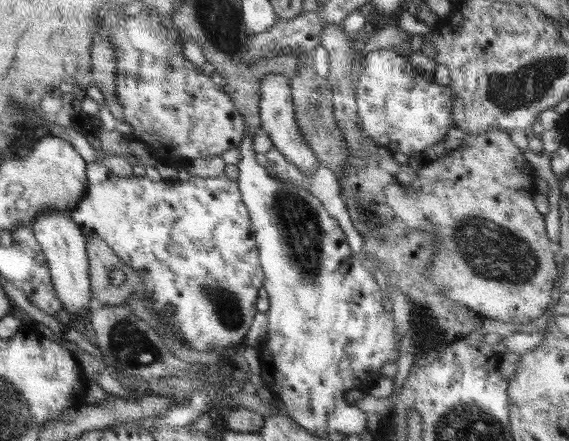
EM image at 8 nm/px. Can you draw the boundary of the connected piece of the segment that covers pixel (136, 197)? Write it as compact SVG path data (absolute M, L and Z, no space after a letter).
M101 161L91 163L87 169L87 194L79 202L77 208L71 212L71 218L78 223L83 235L88 238L103 240L103 242L114 250L114 254L119 256L119 259L122 260L128 270L132 269L137 271L137 273L141 273L143 286L146 291L146 294L143 296L150 298L151 312L153 314L162 314L165 307L173 306L173 314L167 318L167 323L173 325L181 333L184 344L198 351L222 351L225 346L246 338L247 332L253 322L253 317L258 312L256 301L258 291L263 286L264 274L258 258L255 230L243 202L239 186L237 181L227 177L225 172L217 175L217 177L189 177L185 181L152 181L147 176L133 174L131 177L123 177L113 174Z

